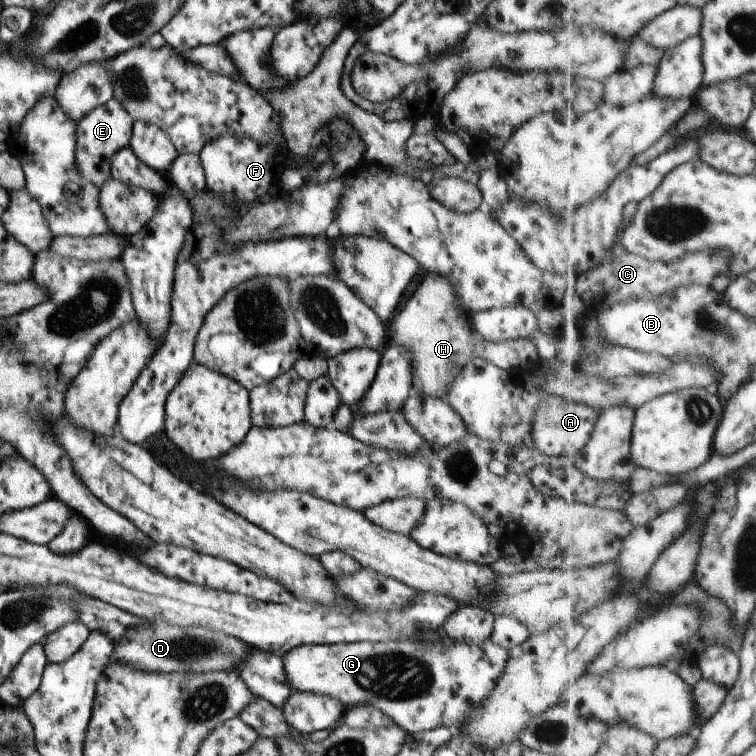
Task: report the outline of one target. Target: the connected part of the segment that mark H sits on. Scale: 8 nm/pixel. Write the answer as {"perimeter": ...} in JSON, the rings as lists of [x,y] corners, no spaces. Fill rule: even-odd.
{"perimeter":[[[436,274],[426,276],[426,280],[418,286],[414,296],[406,302],[406,306],[398,312],[398,316],[394,316],[390,326],[392,342],[394,342],[394,330],[396,330],[396,344],[400,342],[402,346],[408,346],[408,350],[414,356],[414,372],[412,372],[414,396],[422,394],[446,400],[448,386],[472,358],[482,358],[498,366],[500,370],[528,368],[532,362],[540,361],[532,339],[493,343],[484,340],[475,332],[472,334],[466,318],[458,310],[452,286],[446,282],[446,278],[438,278]]]}

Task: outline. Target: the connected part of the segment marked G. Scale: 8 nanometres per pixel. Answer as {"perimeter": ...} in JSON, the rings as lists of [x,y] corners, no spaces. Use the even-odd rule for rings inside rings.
{"perimeter":[[[446,634],[444,638],[432,644],[420,644],[406,639],[386,642],[356,641],[332,645],[308,644],[298,646],[283,656],[286,680],[292,686],[292,692],[311,692],[328,696],[332,700],[338,700],[346,708],[364,703],[378,706],[410,735],[438,726],[446,726],[456,733],[464,722],[472,718],[474,708],[478,708],[496,688],[496,682],[504,674],[507,661],[508,651],[494,644],[491,638],[486,639],[481,645],[475,645],[455,641]]]}

